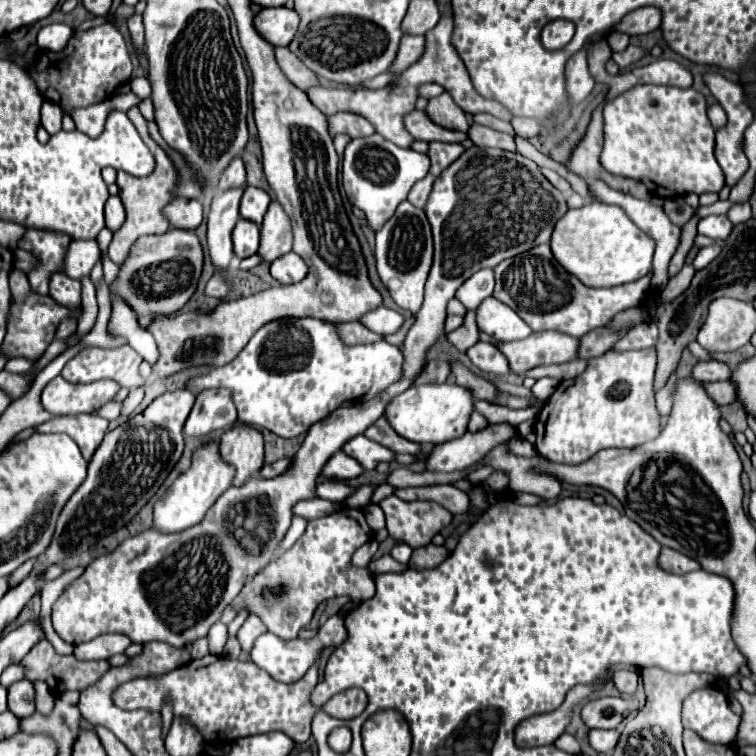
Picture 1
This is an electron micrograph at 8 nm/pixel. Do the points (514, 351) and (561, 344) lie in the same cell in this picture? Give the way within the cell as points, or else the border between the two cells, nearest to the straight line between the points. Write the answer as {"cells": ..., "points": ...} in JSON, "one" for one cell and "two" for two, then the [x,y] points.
{"cells":"one","points":[[538,348]]}

